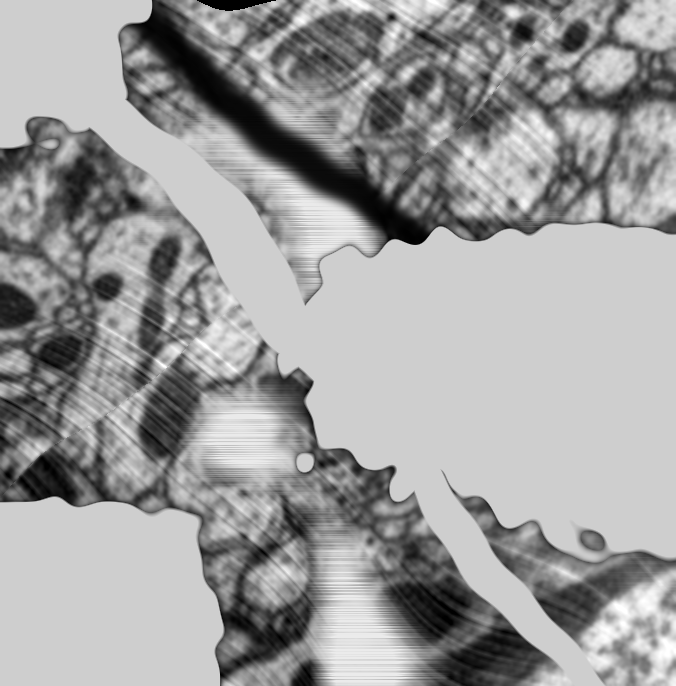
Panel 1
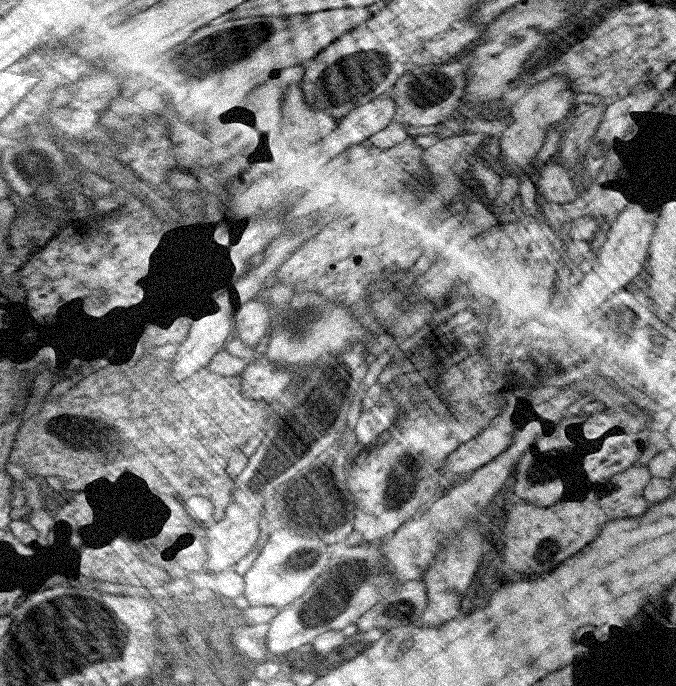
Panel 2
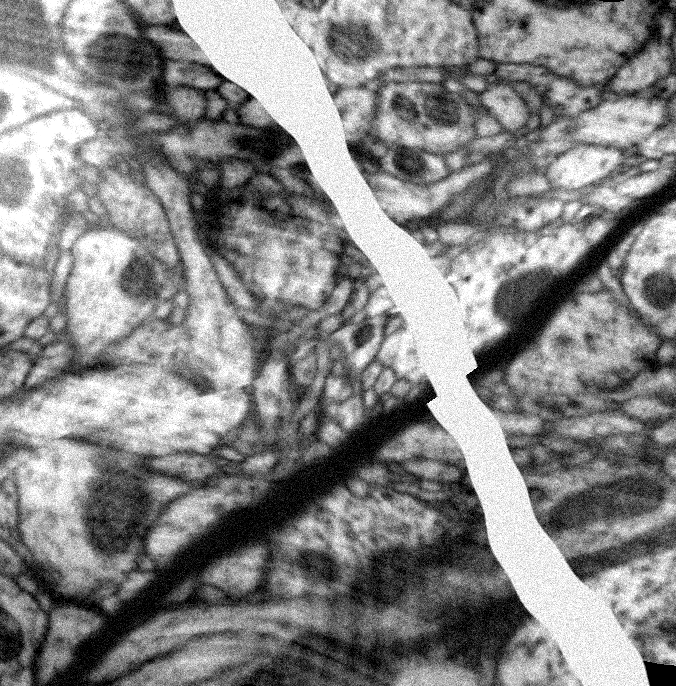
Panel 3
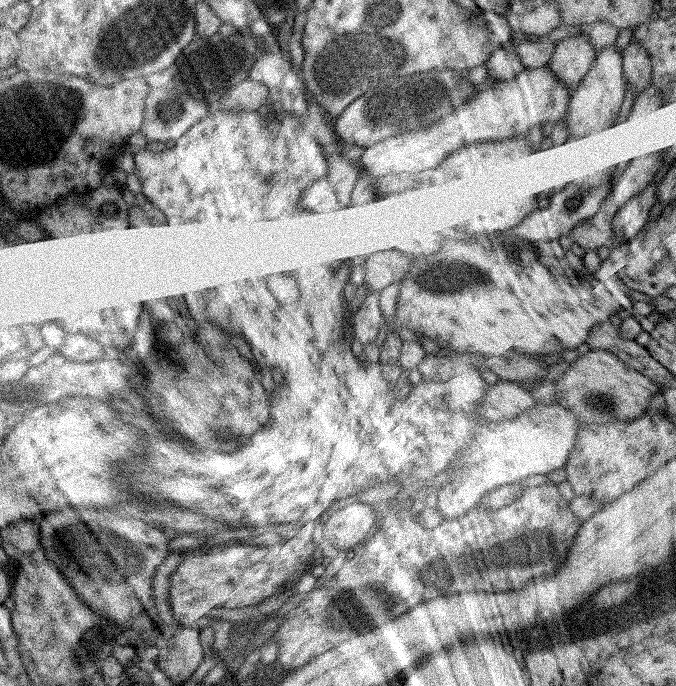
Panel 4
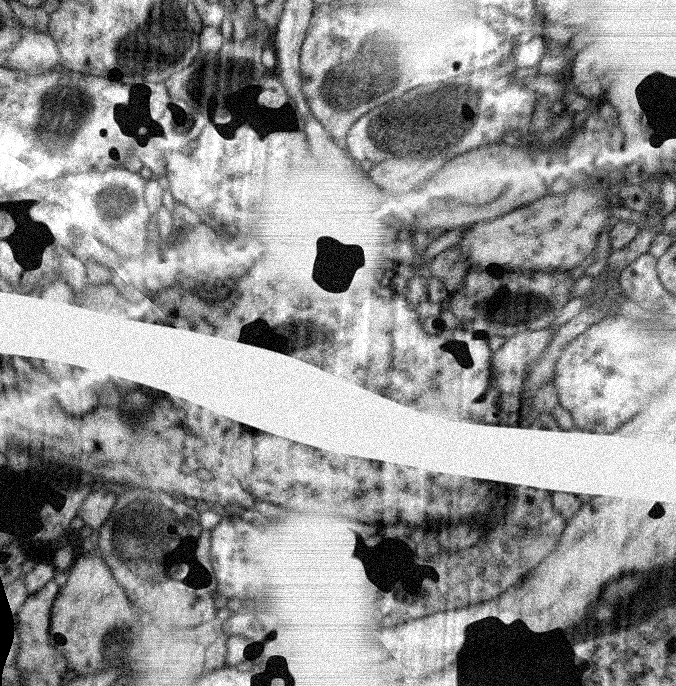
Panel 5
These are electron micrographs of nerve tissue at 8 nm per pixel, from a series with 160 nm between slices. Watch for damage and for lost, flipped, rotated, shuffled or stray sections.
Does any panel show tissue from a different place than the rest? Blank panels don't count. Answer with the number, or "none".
2

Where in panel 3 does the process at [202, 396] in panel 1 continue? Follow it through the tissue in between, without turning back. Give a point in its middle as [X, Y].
[193, 468]

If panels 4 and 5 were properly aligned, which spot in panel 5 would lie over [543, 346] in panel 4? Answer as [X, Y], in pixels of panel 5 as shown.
[545, 282]

